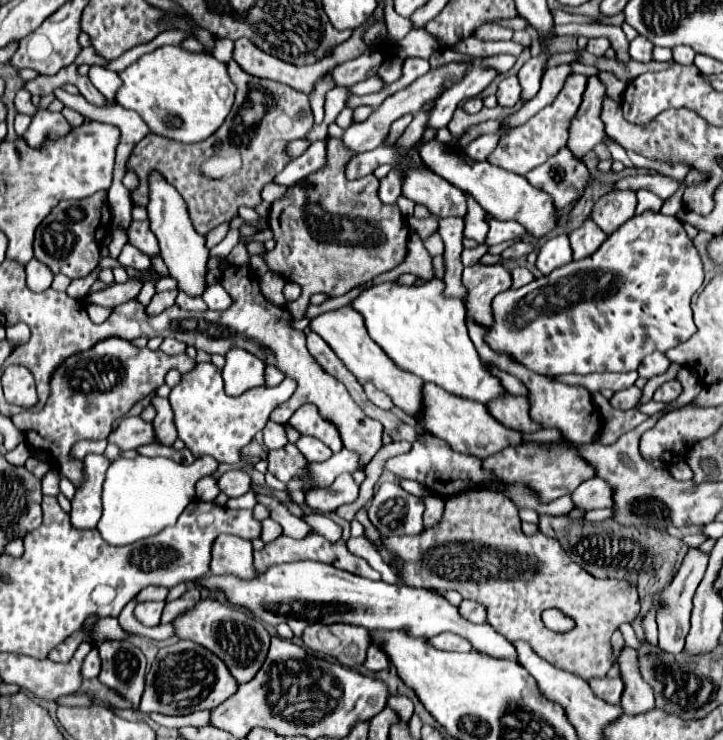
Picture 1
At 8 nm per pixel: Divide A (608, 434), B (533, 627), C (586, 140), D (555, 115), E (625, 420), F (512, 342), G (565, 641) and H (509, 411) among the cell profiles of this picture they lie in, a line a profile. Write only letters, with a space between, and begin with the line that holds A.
A E
B G
C
D
F
H

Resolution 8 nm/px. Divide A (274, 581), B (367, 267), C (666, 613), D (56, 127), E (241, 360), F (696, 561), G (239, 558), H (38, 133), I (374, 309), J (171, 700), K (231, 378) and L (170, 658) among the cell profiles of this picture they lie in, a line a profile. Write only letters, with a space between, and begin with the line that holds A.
A
B
C F
D H
E K
G
I
J L

